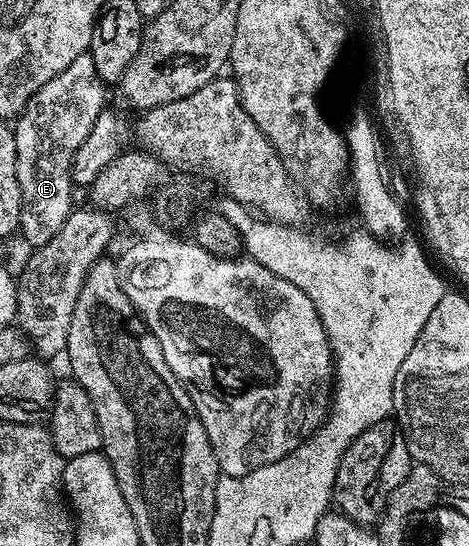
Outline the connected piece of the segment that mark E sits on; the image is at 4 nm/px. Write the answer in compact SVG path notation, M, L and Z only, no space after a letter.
M85 52L36 93L16 120L17 177L22 195L19 233L30 248L39 248L51 241L71 213L75 203L72 161L77 148L85 143L97 119L106 110L105 91L106 84L97 75L90 52Z

